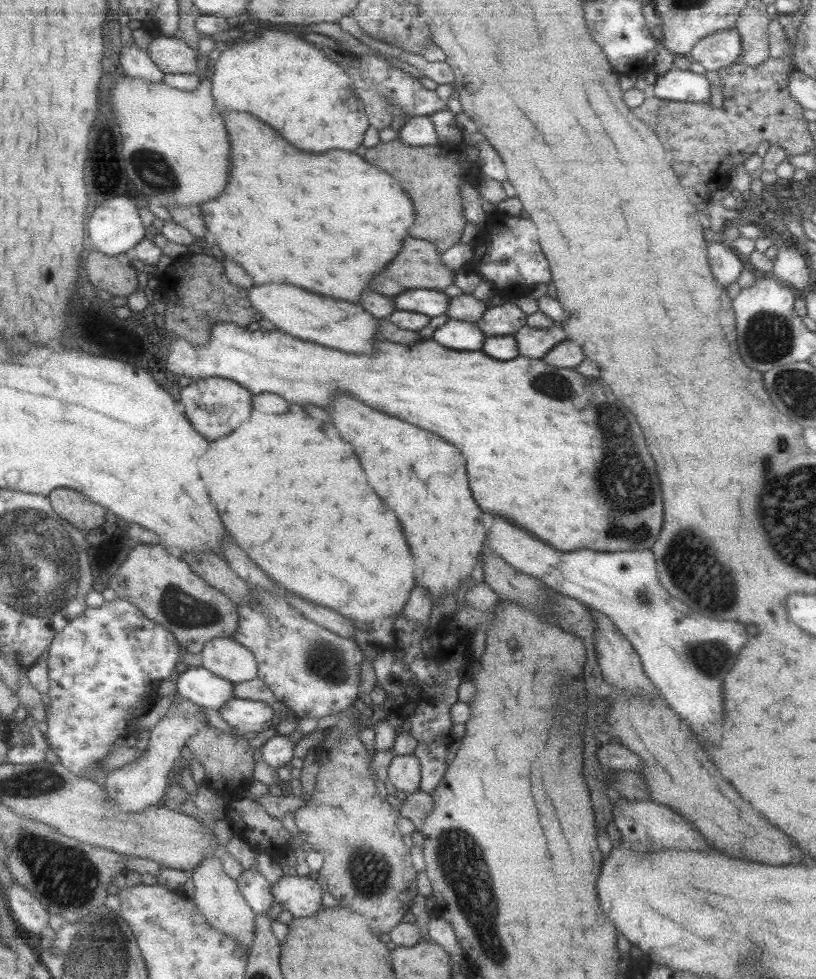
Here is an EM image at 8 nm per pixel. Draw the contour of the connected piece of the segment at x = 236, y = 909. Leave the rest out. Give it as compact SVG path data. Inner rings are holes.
M218 851L206 854L203 857L203 860L191 870L191 880L194 884L192 901L197 910L204 916L207 924L225 934L225 936L235 939L248 954L248 948L253 942L254 916L256 914L239 892L236 880L225 875L221 861L219 861Z

